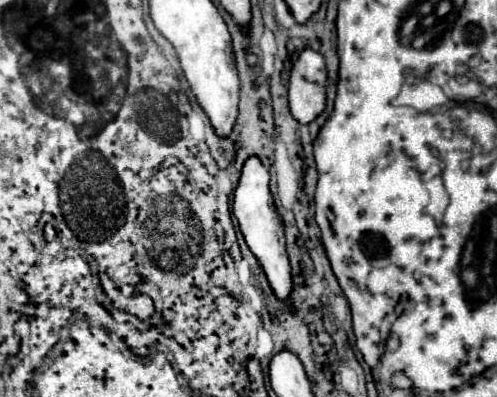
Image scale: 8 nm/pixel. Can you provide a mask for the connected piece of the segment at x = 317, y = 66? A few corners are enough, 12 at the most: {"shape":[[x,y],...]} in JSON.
{"shape":[[305,48],[291,68],[289,110],[301,124],[325,108],[323,56]]}

